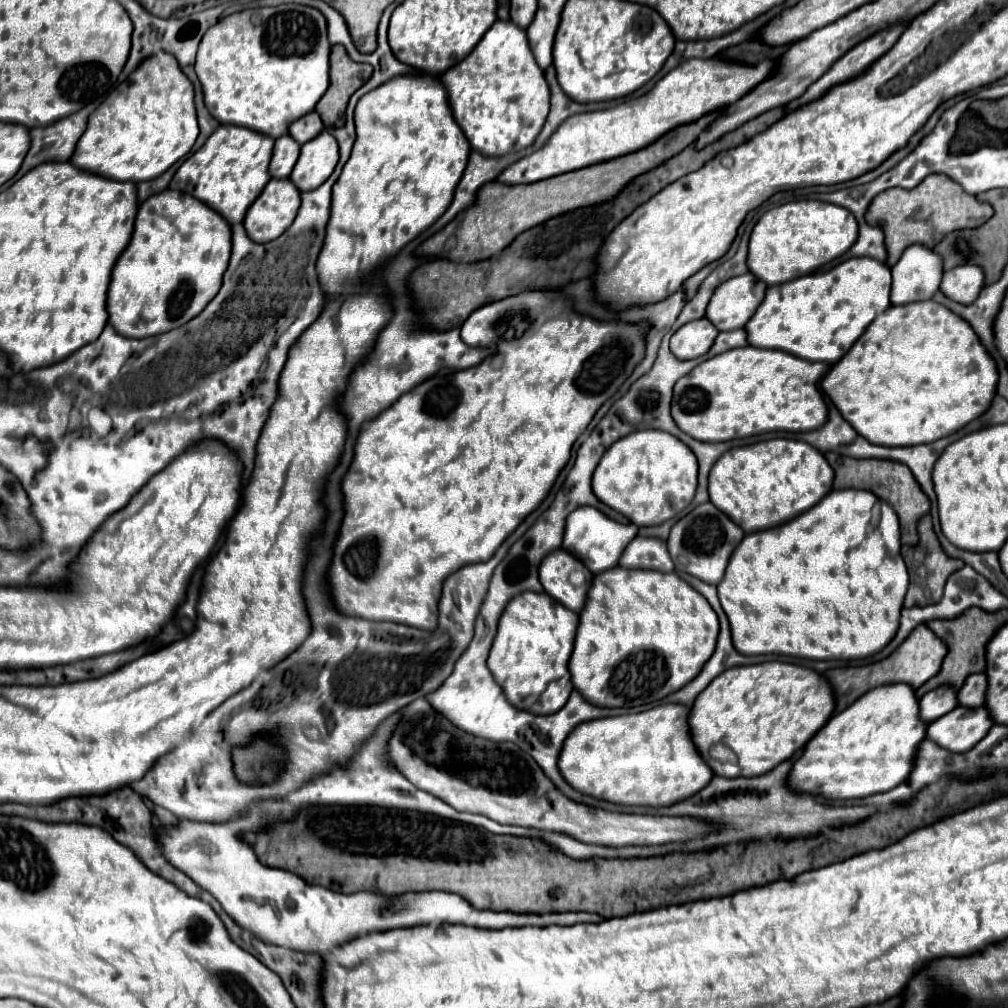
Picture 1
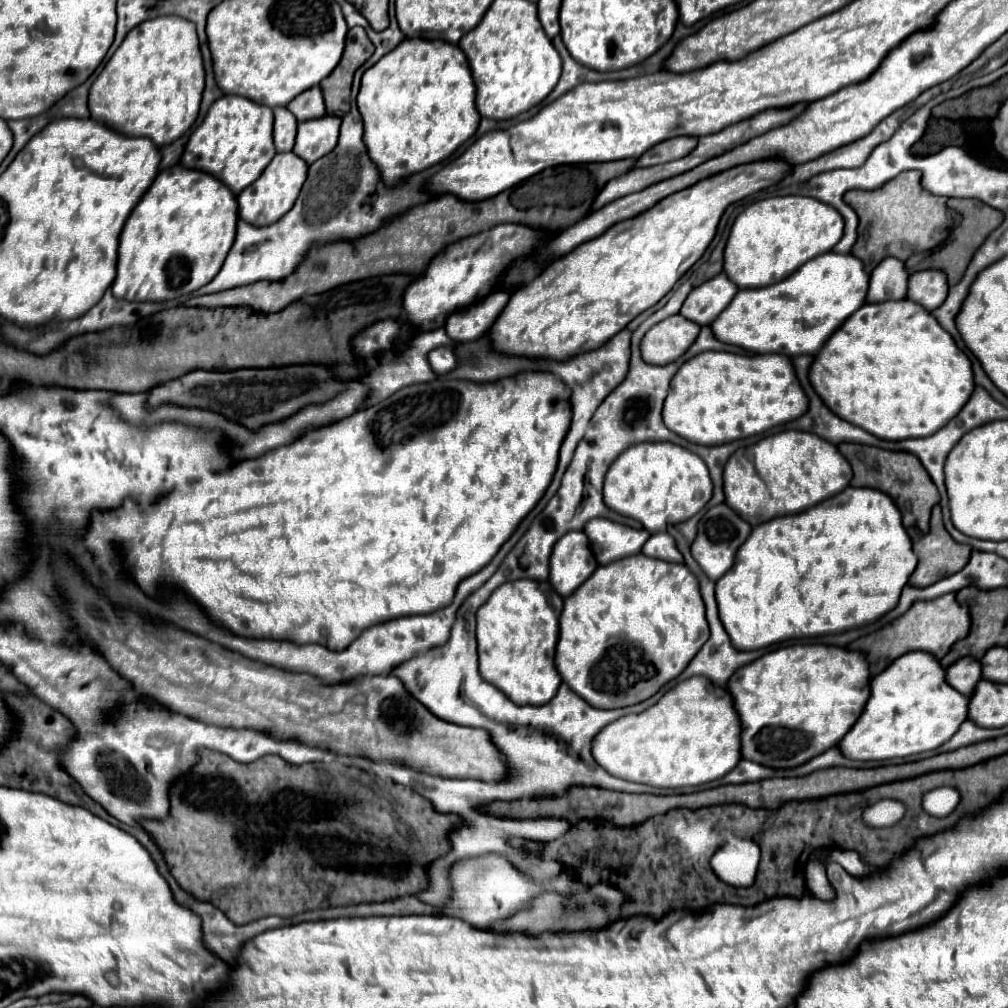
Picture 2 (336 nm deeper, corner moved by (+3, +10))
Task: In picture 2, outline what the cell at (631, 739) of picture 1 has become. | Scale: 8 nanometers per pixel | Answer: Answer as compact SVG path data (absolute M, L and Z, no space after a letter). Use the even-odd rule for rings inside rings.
M703 677L681 681L655 705L605 725L591 743L593 759L615 777L651 787L697 787L725 777L741 759L739 717L725 687Z

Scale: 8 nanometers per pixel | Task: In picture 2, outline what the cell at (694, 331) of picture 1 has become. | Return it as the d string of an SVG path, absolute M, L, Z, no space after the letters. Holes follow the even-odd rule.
M671 315L651 327L643 337L641 355L651 365L667 365L677 361L697 339L701 327L683 315Z

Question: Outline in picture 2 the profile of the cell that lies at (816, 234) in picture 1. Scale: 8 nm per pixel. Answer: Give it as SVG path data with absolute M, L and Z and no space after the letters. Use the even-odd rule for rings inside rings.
M769 197L749 205L733 223L725 247L725 273L741 289L783 281L819 253L831 251L843 237L843 217L835 207L811 197Z

